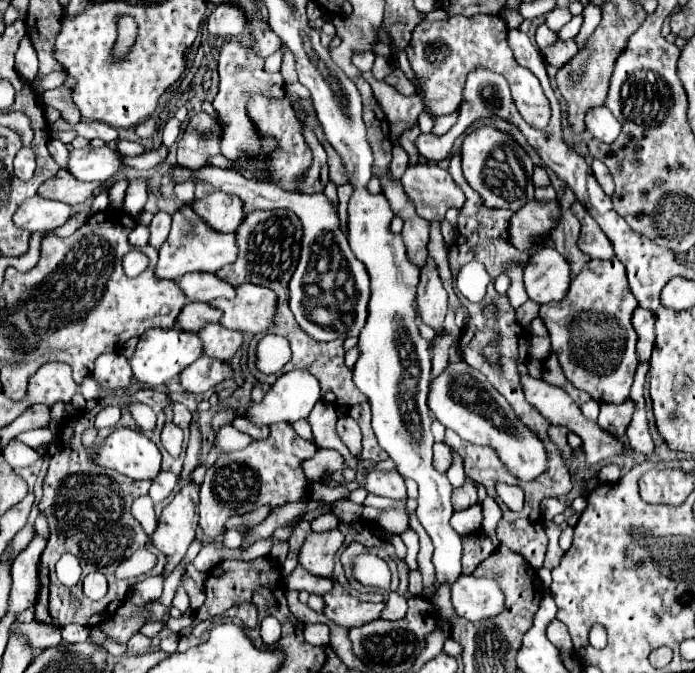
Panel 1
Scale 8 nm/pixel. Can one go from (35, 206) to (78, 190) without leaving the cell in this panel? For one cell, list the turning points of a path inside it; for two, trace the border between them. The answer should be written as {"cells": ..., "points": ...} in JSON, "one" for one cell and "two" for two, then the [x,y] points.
{"cells":"two","points":[[37,194],[40,197],[51,199],[54,201],[61,201],[62,203],[67,203],[68,205],[72,206]]}

